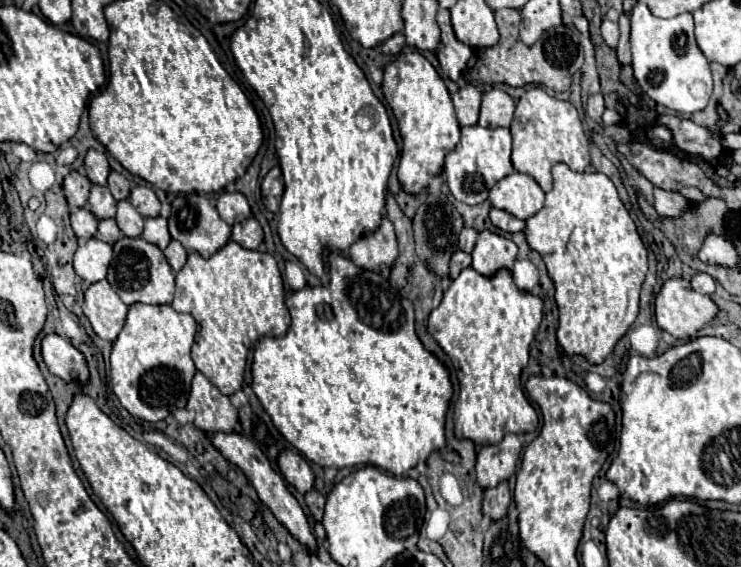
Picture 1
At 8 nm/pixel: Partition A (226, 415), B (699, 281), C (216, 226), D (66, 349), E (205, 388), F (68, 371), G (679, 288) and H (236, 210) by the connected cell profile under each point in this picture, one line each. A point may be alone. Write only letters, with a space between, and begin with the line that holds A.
A E
B
C
D F
G
H

